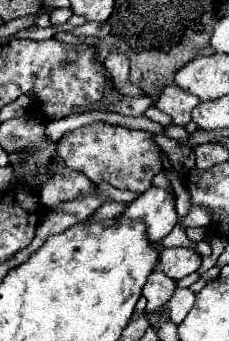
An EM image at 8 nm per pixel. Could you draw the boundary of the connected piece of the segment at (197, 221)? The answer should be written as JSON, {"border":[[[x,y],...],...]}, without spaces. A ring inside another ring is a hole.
{"border":[[[191,209],[185,217],[181,217],[179,219],[179,225],[181,225],[181,229],[189,229],[189,227],[207,227],[209,225],[209,221],[211,221],[211,217],[209,217],[209,213],[207,213],[207,209]]]}

